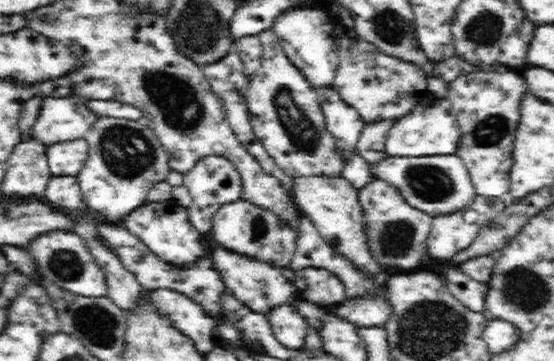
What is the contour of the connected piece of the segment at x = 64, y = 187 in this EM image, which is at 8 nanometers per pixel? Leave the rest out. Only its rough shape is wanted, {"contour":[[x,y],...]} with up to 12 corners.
{"contour":[[53,176],[43,201],[57,209],[87,209],[77,176]]}

